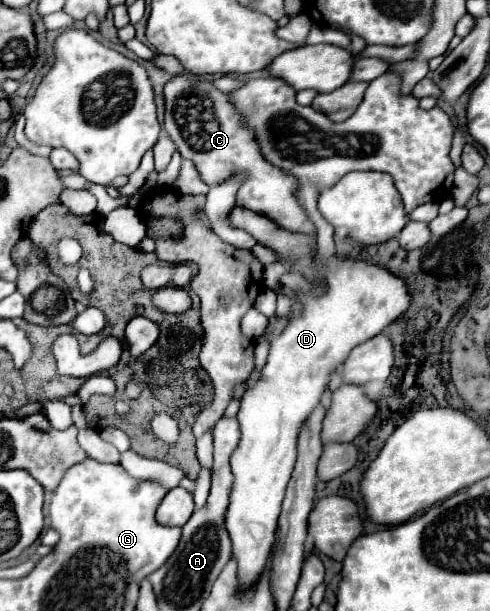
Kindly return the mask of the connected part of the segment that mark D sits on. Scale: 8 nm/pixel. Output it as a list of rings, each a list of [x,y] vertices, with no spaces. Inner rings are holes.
[[[236,205],[228,219],[232,227],[250,233],[260,245],[274,251],[280,263],[288,263],[290,273],[300,273],[312,285],[326,285],[320,295],[294,291],[294,299],[277,292],[276,317],[286,319],[286,327],[280,335],[272,335],[270,327],[266,327],[264,337],[270,345],[268,361],[260,381],[254,389],[244,393],[240,403],[238,419],[242,439],[232,455],[234,487],[226,527],[234,547],[232,555],[236,557],[240,571],[238,591],[248,595],[252,593],[256,579],[260,579],[260,567],[266,565],[270,545],[274,543],[280,503],[296,463],[296,445],[304,421],[320,403],[322,393],[330,383],[330,375],[344,363],[348,353],[356,345],[382,333],[382,329],[408,309],[410,291],[404,279],[381,265],[358,259],[326,259],[318,263],[310,235],[288,231],[244,207]],[[294,301],[302,305],[300,315],[292,315],[290,311]]]

